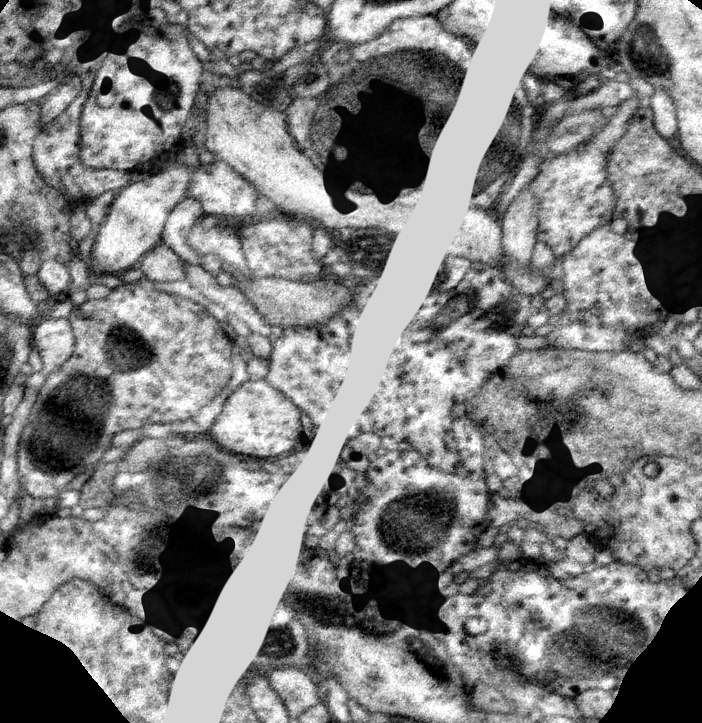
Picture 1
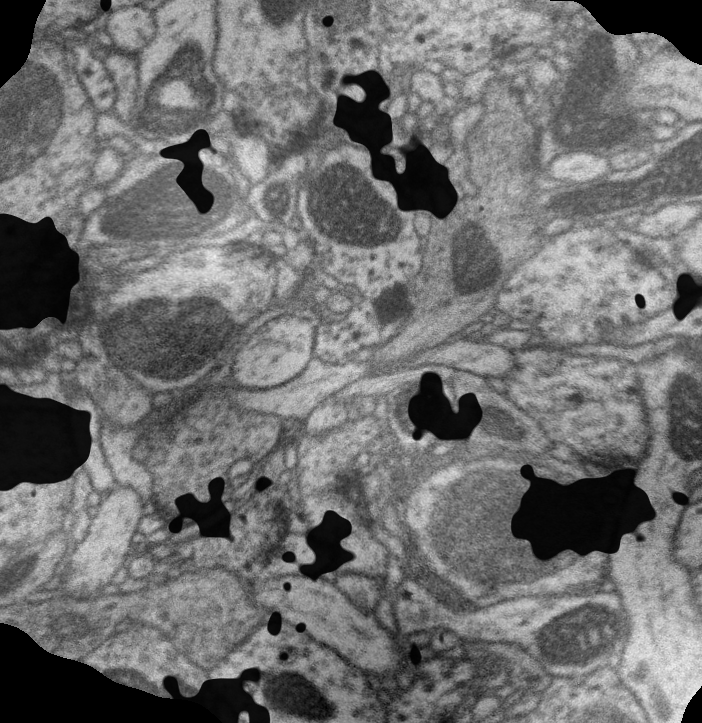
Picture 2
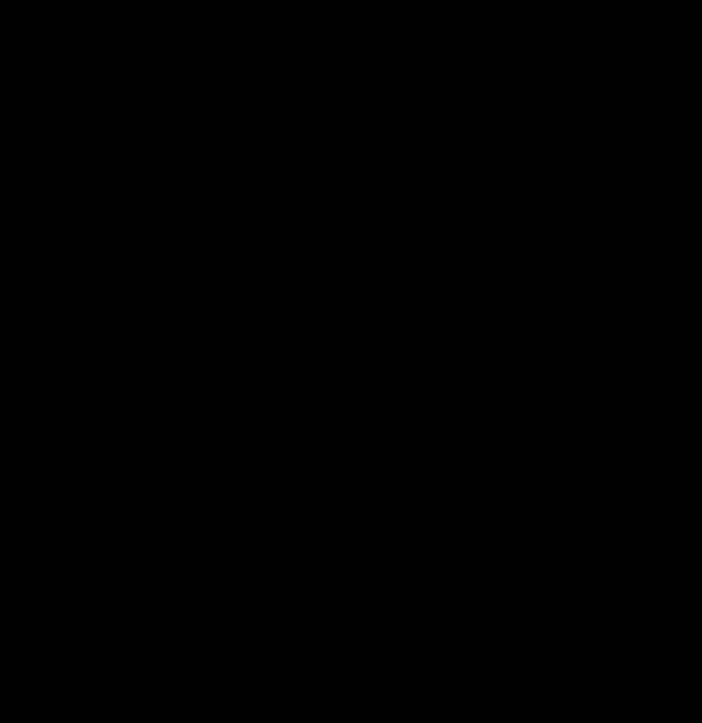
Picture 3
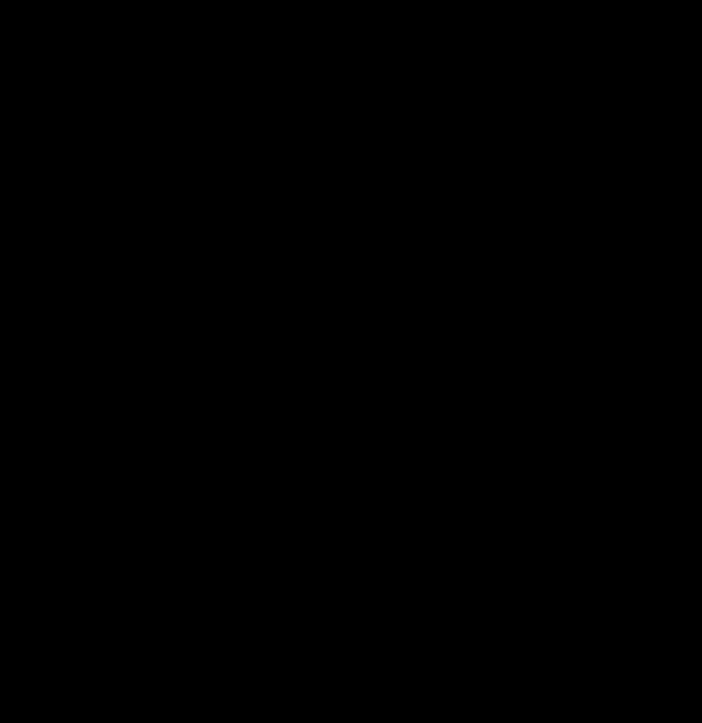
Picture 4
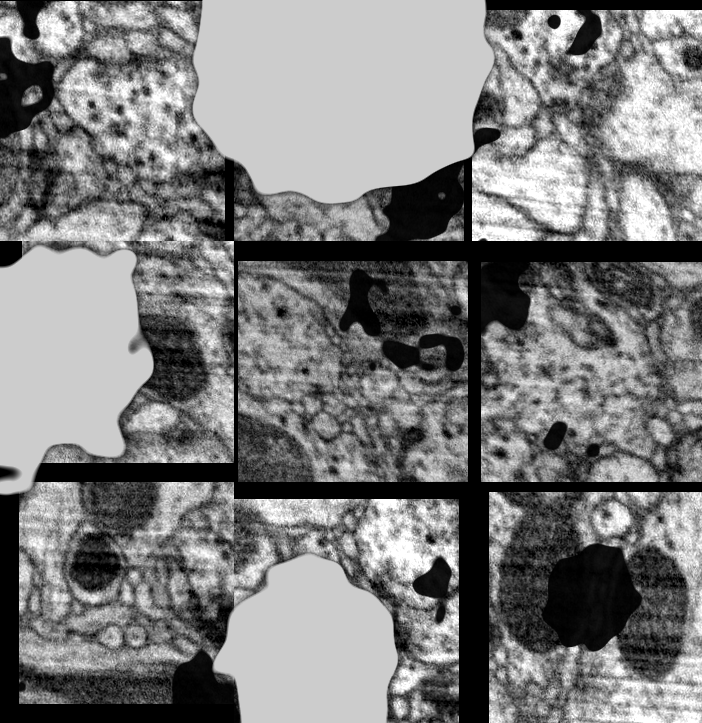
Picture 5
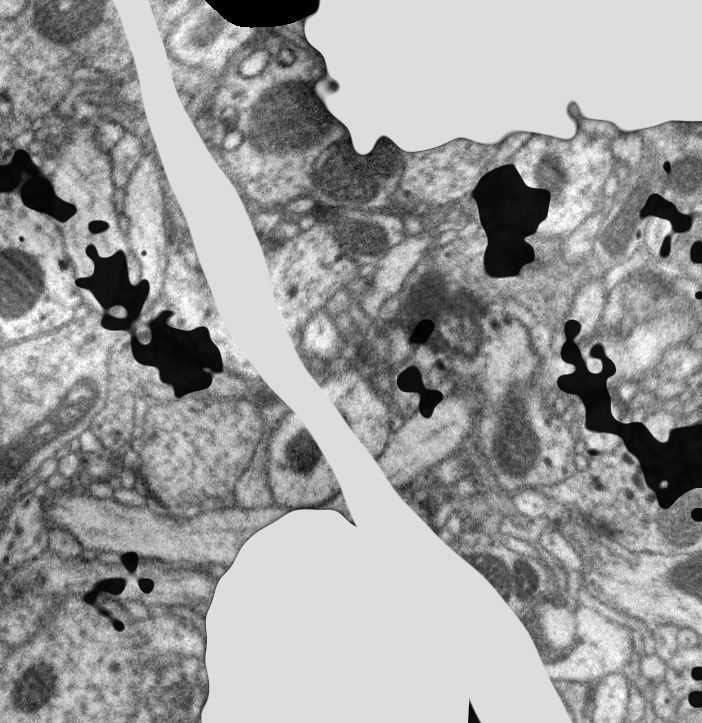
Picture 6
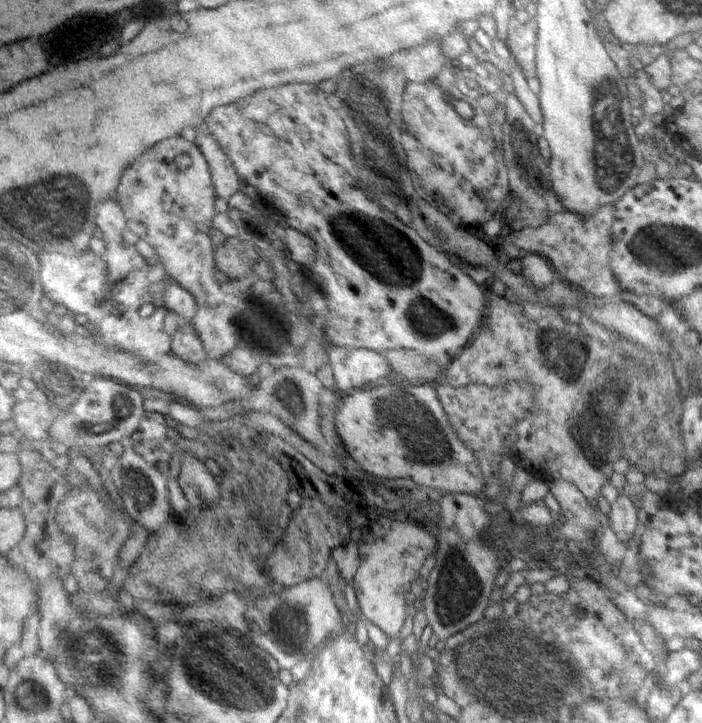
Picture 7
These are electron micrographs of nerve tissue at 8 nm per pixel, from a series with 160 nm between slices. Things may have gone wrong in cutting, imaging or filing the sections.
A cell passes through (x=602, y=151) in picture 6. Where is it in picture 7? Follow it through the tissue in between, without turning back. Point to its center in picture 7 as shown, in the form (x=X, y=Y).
(x=167, y=193)

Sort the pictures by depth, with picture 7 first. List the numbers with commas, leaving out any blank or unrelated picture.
7, 6, 2, 1, 5

